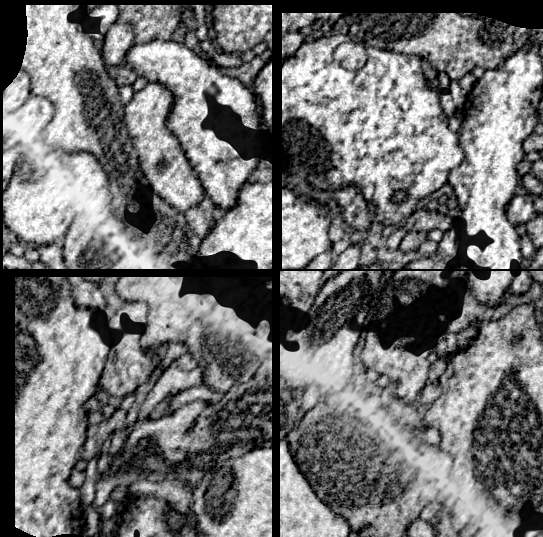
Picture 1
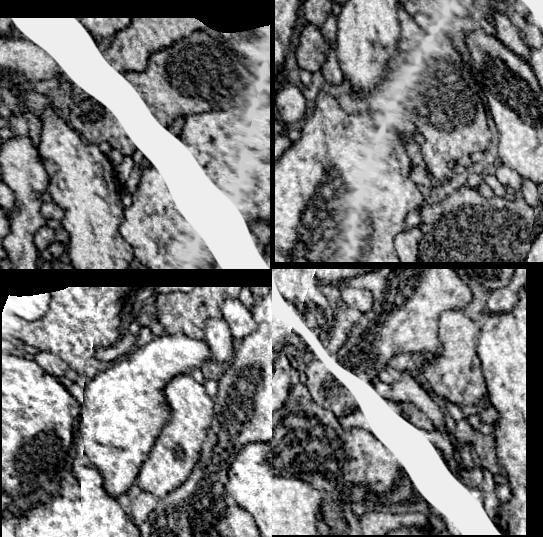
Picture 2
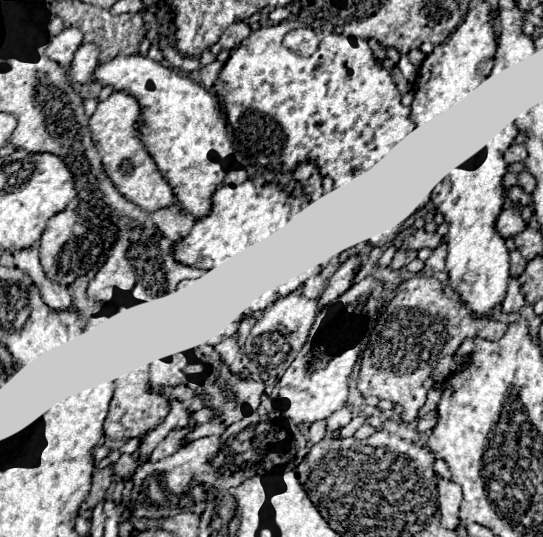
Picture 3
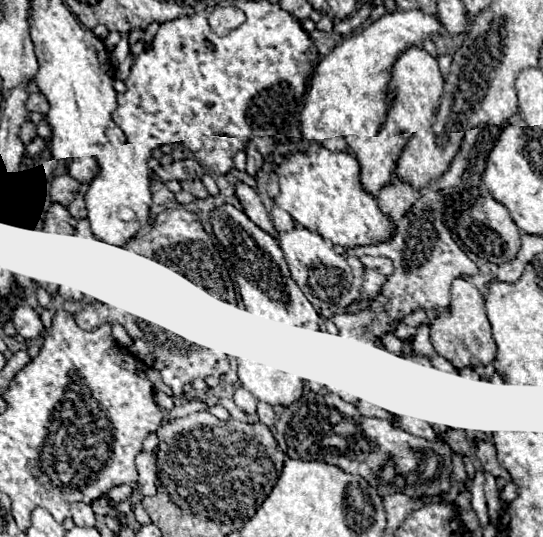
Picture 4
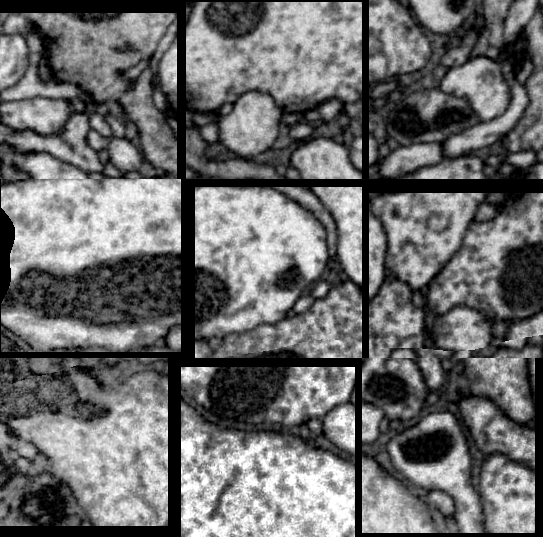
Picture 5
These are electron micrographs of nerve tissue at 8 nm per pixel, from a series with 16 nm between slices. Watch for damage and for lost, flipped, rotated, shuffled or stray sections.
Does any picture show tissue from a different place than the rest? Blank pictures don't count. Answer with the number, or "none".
5

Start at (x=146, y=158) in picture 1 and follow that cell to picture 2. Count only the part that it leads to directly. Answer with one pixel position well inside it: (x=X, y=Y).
(x=172, y=459)

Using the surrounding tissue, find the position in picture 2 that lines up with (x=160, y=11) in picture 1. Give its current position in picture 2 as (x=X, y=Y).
(x=180, y=304)

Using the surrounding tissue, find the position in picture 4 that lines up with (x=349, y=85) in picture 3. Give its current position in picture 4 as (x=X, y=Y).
(x=179, y=68)

